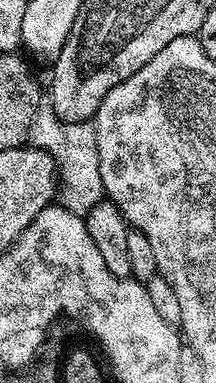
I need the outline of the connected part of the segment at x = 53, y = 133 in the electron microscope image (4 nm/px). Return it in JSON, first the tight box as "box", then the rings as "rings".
{"box":[30,107,106,214],"rings":[[[41,107],[32,123],[30,140],[33,145],[46,150],[56,159],[58,173],[59,203],[71,212],[80,214],[85,209],[93,208],[96,201],[105,199],[106,193],[100,179],[100,159],[98,158],[98,138],[95,123],[66,122],[56,115],[51,107]]]}

